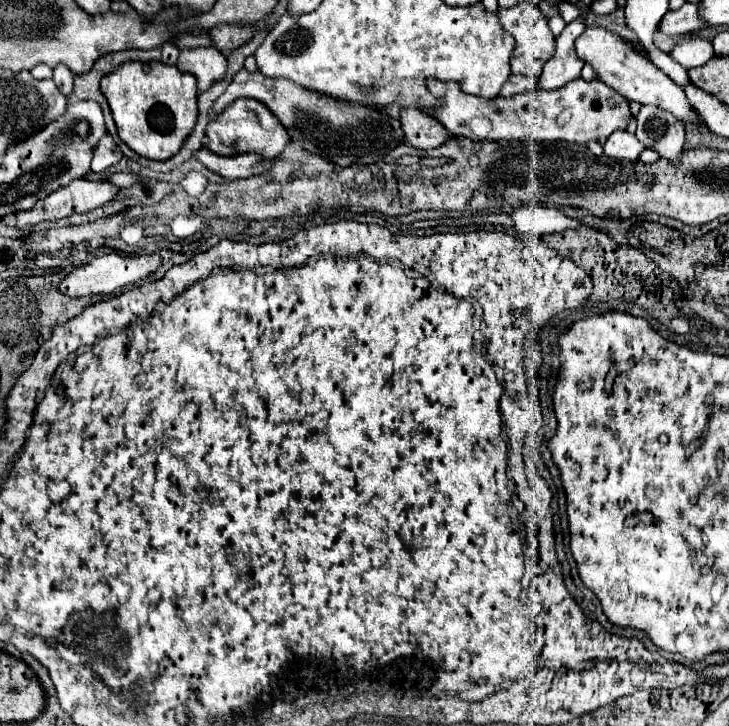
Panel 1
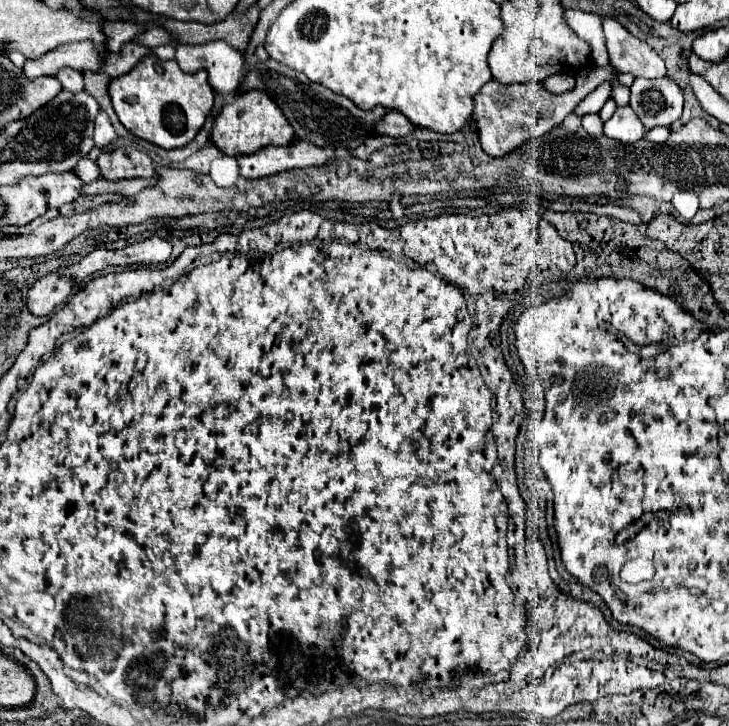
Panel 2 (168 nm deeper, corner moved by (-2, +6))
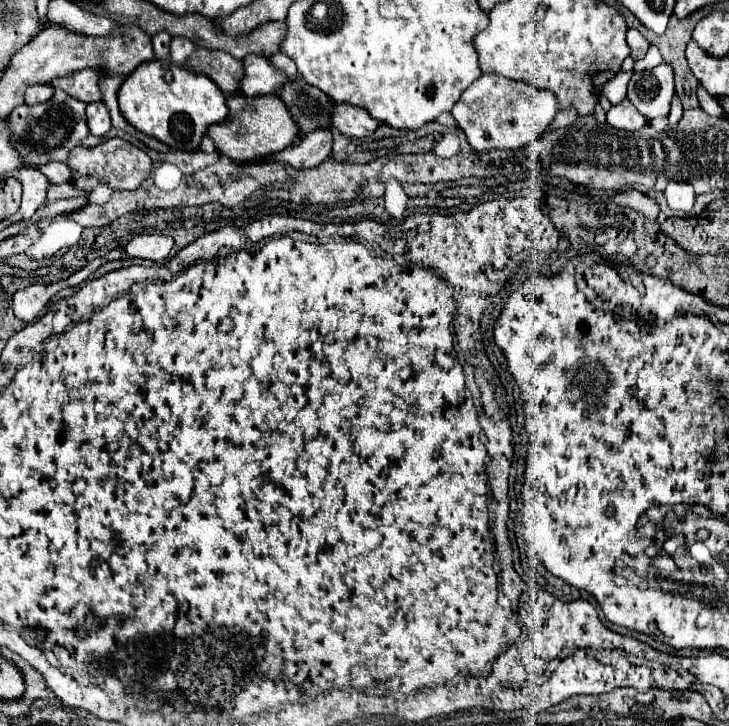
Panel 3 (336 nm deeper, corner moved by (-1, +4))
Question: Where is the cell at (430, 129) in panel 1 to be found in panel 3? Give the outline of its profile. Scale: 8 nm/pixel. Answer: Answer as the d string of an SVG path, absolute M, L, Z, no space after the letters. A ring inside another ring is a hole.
M335 102L331 126L349 138L365 138L367 134L371 134L379 126L379 122L373 120L367 114L367 110L363 110L363 108Z

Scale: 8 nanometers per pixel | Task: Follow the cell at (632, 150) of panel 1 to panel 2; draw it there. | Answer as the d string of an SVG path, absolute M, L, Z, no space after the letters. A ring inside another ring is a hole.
M630 106L616 108L614 116L604 124L604 134L618 142L638 142L644 138L644 126Z

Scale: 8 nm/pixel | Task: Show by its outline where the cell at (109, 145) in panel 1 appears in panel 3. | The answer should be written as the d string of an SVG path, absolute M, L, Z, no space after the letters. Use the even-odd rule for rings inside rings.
M91 102L87 104L87 124L89 124L89 130L93 136L105 136L111 128L111 116L109 116L109 110L103 102Z

